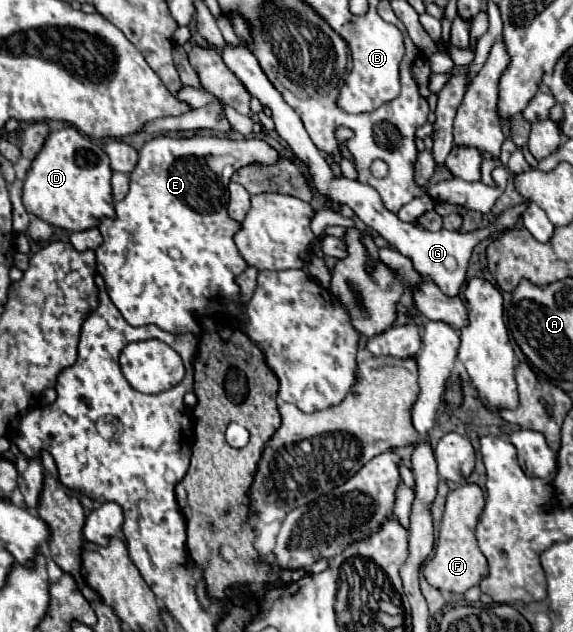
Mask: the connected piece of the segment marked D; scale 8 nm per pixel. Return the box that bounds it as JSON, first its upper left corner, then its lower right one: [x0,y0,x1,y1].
[23,126,113,232]

